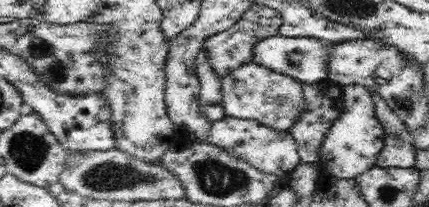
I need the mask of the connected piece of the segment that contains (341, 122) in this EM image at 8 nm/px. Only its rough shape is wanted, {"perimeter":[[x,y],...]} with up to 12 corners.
{"perimeter":[[346,85],[346,109],[322,161],[351,179],[375,166],[384,126],[363,86]]}

